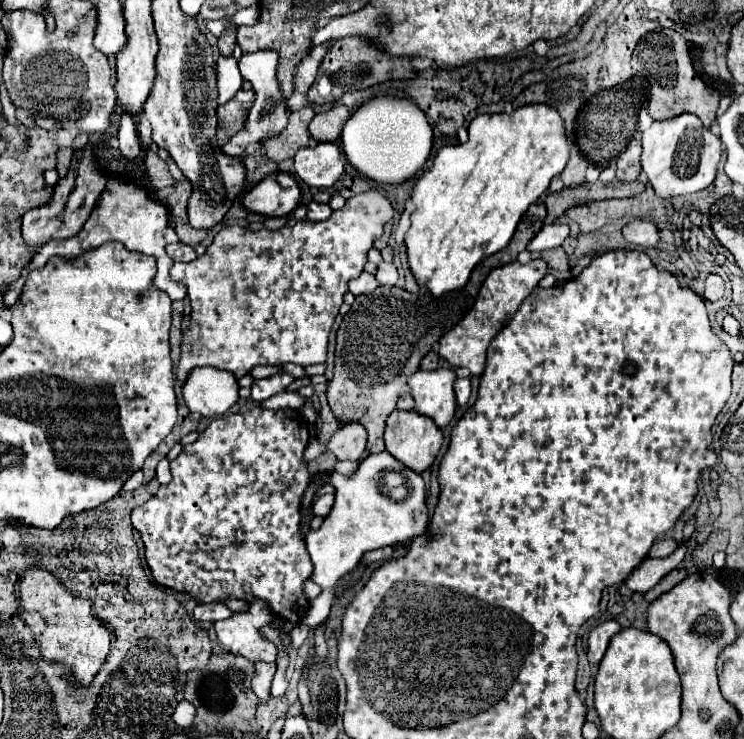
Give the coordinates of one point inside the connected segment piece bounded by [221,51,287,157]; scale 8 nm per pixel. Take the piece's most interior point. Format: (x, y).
(268, 115)

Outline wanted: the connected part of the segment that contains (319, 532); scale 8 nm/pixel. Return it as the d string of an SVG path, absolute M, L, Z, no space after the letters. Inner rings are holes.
M387 451L379 455L367 455L361 463L355 475L341 475L335 481L335 503L331 513L325 517L323 525L319 529L309 529L305 543L307 551L311 555L311 561L315 565L313 581L323 587L323 593L311 601L311 609L307 611L307 619L303 619L305 625L311 629L319 623L323 623L331 611L333 603L333 589L345 573L349 573L367 551L375 551L381 547L391 547L397 543L407 543L409 539L423 537L429 531L429 511L427 511L427 489L425 481L419 473L407 469L403 463L399 463L393 455ZM385 471L399 471L407 477L411 485L411 493L405 501L393 501L385 493L381 493L381 479Z

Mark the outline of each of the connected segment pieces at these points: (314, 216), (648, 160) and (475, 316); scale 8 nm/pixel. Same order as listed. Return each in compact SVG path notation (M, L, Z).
M311 201L307 205L307 219L311 219L311 221L325 221L329 215L331 215L331 207L327 203Z
M683 113L667 121L655 121L643 133L641 167L647 173L655 193L663 199L691 195L707 189L715 181L719 159L721 139L715 137L709 129L705 129L703 123L691 113Z
M533 259L527 265L521 265L519 261L507 263L503 267L493 269L487 279L483 281L477 301L471 307L471 311L465 315L463 321L459 321L451 331L447 331L439 339L439 355L449 361L453 367L465 367L471 371L471 375L481 375L485 369L485 351L491 343L491 339L499 333L499 329L515 315L519 305L525 297L533 293L537 283L549 273L549 267L543 259Z

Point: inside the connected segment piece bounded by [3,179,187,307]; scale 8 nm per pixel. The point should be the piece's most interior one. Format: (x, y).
(125, 213)

